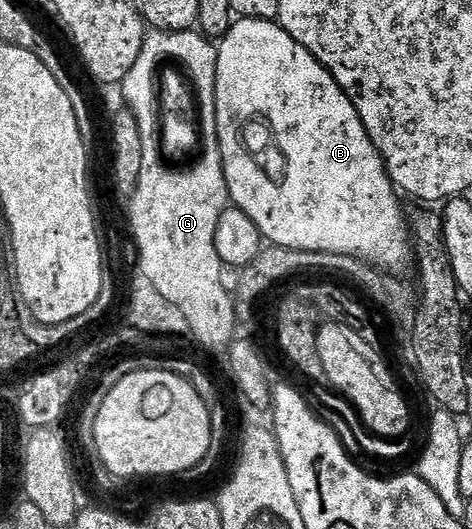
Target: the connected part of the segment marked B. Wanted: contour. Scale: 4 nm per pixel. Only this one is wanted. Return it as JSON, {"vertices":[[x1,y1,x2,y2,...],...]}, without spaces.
{"vertices":[[237,18,232,21,229,32,219,40,218,72,215,78,215,122,218,126,218,146,222,154,223,174,226,176,229,199,255,226,259,226,262,237,270,245,290,248,291,250,307,250,308,252,326,252,327,254,351,255,374,264,381,270,401,268,412,261,415,256,415,244,411,239,411,224,405,220,405,212,401,209,402,197,395,187,384,158,365,133,363,122,347,94,335,82,335,78,321,65,302,44,295,42,291,34,282,28,277,20,254,20]]}

